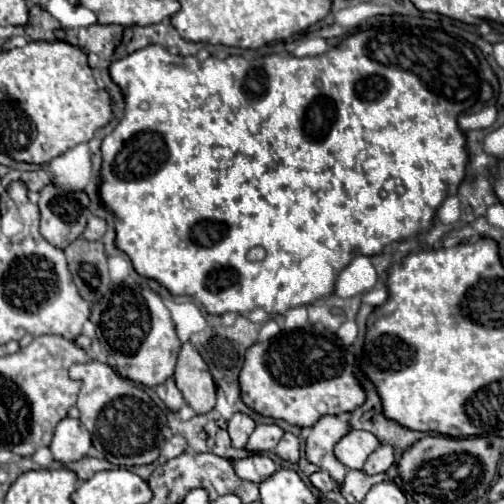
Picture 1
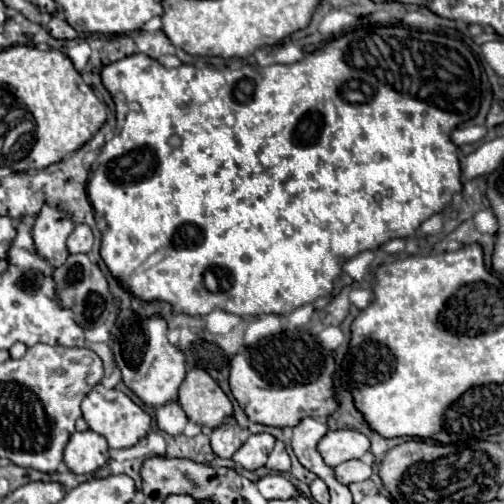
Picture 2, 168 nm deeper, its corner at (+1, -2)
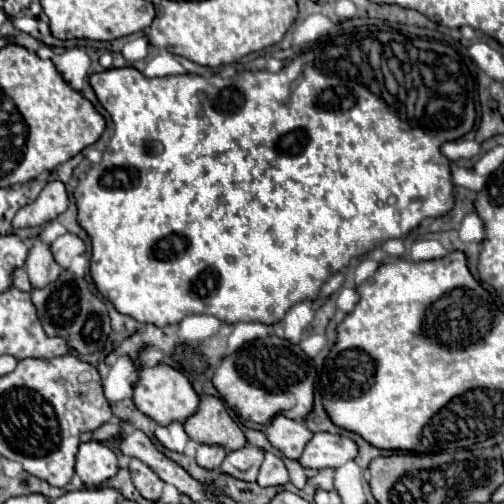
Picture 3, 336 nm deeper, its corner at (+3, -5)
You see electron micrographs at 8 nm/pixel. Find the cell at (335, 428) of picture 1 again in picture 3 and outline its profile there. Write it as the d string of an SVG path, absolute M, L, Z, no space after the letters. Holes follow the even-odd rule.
M276 415L274 421L264 429L270 443L280 449L288 459L300 459L308 439L312 439L312 431L302 423L288 419L284 415Z

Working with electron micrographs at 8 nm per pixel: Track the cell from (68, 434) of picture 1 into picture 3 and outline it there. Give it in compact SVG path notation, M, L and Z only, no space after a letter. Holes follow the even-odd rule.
M88 441L80 443L74 469L86 485L102 485L106 479L116 475L118 461L110 447L98 441Z

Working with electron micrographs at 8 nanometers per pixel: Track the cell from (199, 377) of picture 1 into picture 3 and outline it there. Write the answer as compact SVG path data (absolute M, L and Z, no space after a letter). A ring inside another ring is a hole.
M200 395L198 411L184 421L184 429L198 443L224 445L230 451L246 445L242 429L230 419L224 403L212 395Z

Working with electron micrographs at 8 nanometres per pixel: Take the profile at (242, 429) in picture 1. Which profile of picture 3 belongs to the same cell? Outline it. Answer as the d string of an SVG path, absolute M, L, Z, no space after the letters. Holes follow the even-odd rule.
M200 445L196 451L196 461L200 467L206 469L218 469L220 463L224 461L228 449L220 447L220 445Z

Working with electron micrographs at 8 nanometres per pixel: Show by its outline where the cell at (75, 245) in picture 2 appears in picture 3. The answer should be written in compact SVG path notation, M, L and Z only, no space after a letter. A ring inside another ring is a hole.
M66 233L62 237L58 237L54 243L52 243L52 253L54 253L54 259L64 267L68 269L72 259L82 255L86 251L86 245L84 241L78 237L78 235L72 235L72 233Z

